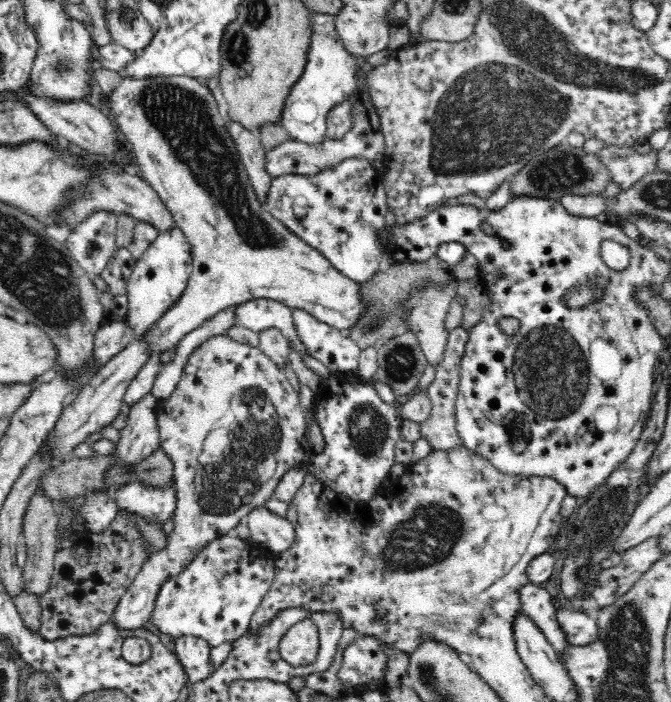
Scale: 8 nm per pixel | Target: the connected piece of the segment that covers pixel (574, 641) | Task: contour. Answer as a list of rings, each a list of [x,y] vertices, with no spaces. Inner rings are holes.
[[[558,608],[557,619],[572,646],[588,646],[598,640],[600,629],[595,616]]]

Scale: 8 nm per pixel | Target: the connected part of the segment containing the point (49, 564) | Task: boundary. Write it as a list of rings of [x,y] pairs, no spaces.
[[[35,493],[30,499],[23,518],[25,545],[27,550],[26,564],[22,568],[23,591],[40,598],[49,592],[54,572],[55,554],[58,551],[57,528],[59,515],[55,503],[48,497]]]

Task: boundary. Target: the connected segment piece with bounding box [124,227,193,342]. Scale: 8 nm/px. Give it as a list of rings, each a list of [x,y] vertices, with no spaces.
[[[177,227],[172,232],[161,232],[136,262],[129,277],[128,312],[124,321],[132,329],[133,342],[146,340],[149,330],[180,300],[192,272],[191,247],[186,236]]]

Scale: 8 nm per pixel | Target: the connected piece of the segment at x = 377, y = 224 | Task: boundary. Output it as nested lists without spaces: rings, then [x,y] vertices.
[[[349,158],[324,166],[318,174],[286,174],[273,178],[266,192],[265,208],[270,215],[280,220],[284,227],[304,240],[304,243],[320,251],[341,274],[358,284],[372,280],[380,272],[386,258],[382,238],[386,232],[385,217],[387,198],[384,194],[382,174],[378,173],[366,159]]]

